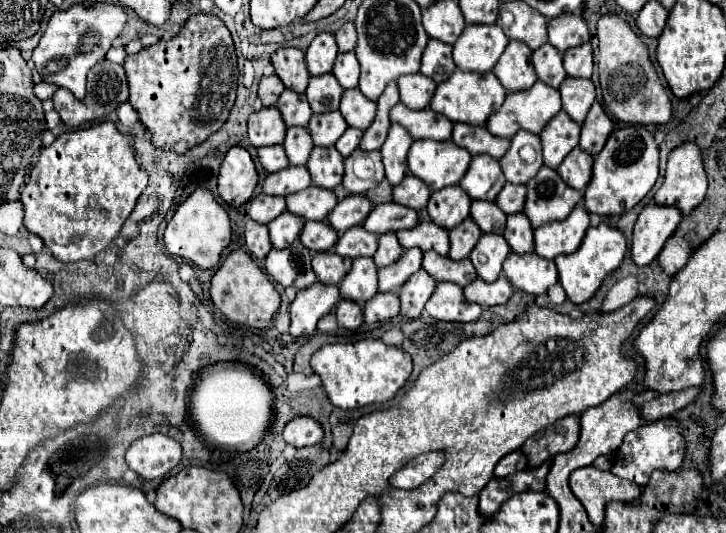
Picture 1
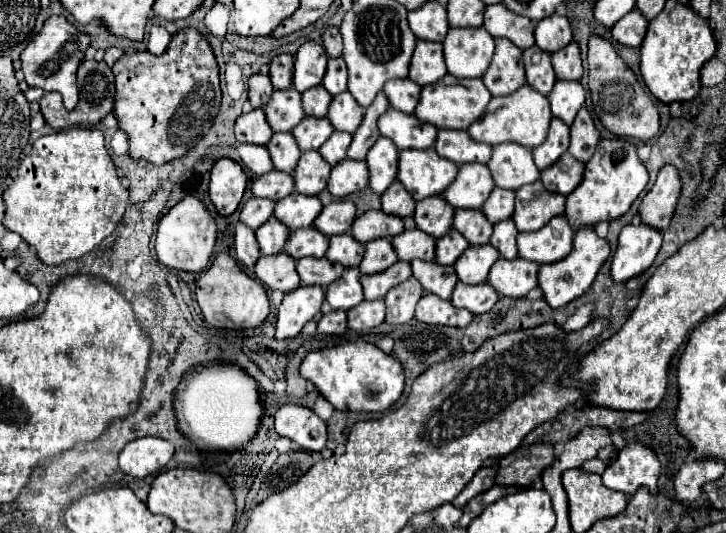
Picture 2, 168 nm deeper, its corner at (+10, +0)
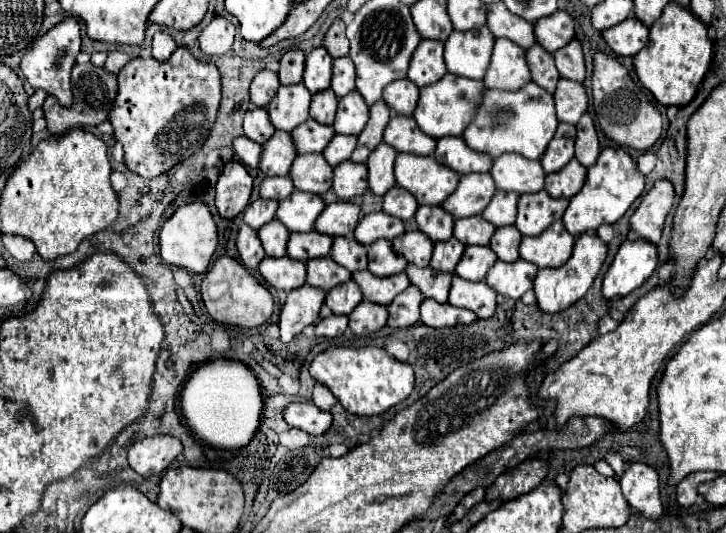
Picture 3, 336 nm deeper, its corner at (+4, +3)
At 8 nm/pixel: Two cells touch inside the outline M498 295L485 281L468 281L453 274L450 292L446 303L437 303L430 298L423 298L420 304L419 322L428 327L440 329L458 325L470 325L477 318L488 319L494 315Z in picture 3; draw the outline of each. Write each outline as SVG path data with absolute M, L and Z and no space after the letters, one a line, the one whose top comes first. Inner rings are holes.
M453 274L447 303L453 307L469 309L477 318L488 319L494 315L498 295L485 281L468 281Z
M423 298L420 304L419 322L428 327L440 329L458 325L470 325L477 319L469 309L453 307L449 303L437 303L430 298Z

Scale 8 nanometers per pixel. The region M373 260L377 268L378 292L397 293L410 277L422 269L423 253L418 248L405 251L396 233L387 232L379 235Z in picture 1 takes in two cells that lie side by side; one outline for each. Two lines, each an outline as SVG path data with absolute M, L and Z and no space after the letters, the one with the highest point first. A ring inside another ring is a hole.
M387 232L379 235L378 249L374 253L374 264L377 269L390 266L400 259L405 249L402 249L396 233Z
M418 248L403 252L394 264L377 269L378 292L397 293L410 277L422 269L422 264L423 253Z

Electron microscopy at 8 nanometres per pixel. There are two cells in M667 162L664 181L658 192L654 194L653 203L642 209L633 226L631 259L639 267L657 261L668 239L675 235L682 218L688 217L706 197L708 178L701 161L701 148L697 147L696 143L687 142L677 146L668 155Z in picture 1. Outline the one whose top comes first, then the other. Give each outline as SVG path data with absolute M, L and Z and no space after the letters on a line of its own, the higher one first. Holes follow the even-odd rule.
M684 143L670 152L667 162L664 181L658 192L654 194L653 203L657 206L675 207L683 217L688 217L704 200L708 188L708 178L701 161L701 148L697 147L696 143Z
M649 203L639 213L633 226L631 240L631 259L639 267L648 266L664 248L664 245L675 235L683 216L672 206L657 206Z

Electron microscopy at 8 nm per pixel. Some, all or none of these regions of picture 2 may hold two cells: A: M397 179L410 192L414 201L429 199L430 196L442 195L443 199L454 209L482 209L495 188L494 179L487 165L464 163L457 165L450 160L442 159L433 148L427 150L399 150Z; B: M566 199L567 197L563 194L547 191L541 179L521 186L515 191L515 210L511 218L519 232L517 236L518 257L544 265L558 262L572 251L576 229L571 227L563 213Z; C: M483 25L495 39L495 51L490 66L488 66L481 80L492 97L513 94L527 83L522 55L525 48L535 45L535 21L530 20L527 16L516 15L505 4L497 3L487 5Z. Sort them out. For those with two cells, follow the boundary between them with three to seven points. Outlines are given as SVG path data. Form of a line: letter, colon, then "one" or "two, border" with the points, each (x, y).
A: two, border (459, 165), (457, 174), (440, 194)
B: two, border (563, 213), (555, 215), (538, 229), (519, 233)
C: two, border (495, 39), (497, 37), (505, 37), (522, 51)

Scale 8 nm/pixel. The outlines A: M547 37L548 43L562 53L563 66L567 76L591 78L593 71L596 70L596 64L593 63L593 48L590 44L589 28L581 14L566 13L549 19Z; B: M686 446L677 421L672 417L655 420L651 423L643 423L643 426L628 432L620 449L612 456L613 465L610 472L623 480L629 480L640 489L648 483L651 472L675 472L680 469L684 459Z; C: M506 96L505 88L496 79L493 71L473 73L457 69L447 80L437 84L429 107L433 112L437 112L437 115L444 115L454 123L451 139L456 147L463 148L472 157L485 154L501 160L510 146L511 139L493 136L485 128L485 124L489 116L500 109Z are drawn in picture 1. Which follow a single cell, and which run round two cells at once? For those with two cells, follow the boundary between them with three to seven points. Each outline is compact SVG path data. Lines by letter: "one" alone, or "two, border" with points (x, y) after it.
A: two, border (589, 41), (570, 47), (562, 53)
B: one
C: two, border (454, 123), (462, 122), (468, 123), (471, 126), (484, 126)

